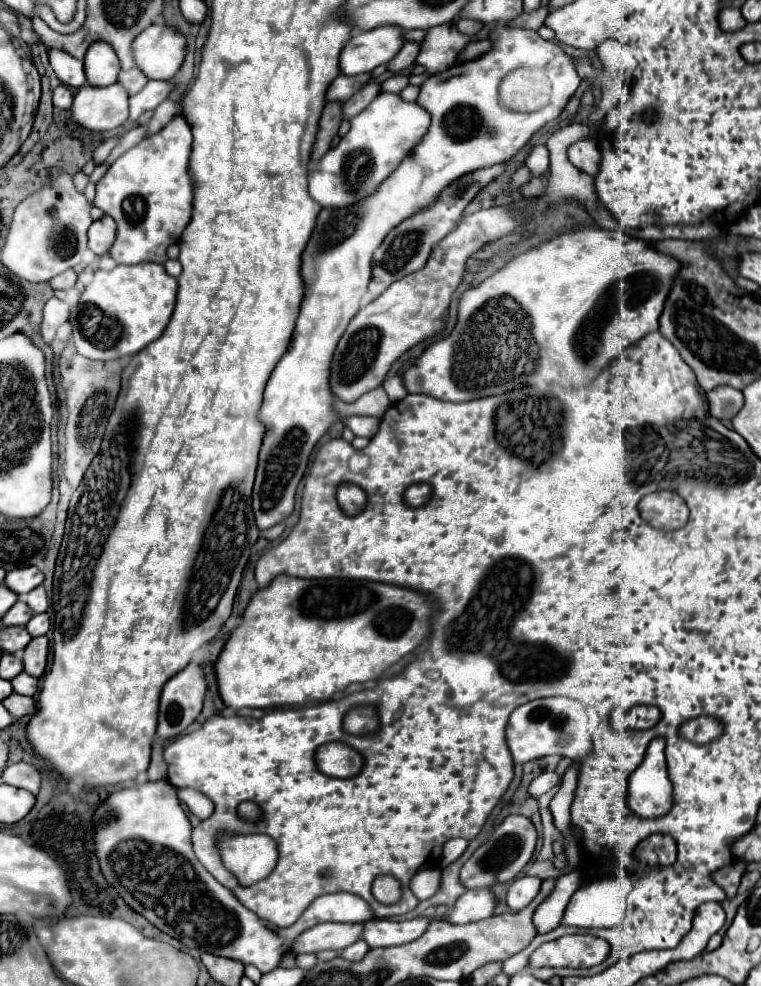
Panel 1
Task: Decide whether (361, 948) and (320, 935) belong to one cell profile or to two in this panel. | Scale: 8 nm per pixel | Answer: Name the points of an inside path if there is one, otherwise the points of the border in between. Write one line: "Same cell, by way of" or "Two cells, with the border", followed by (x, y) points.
Two cells, with the border (339, 954), (347, 946), (351, 946), (357, 940), (362, 939)

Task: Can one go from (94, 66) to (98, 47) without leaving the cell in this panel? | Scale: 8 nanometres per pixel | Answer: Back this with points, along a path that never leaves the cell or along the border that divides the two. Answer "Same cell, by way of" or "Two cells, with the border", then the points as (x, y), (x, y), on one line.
Same cell, by way of (103, 57)

